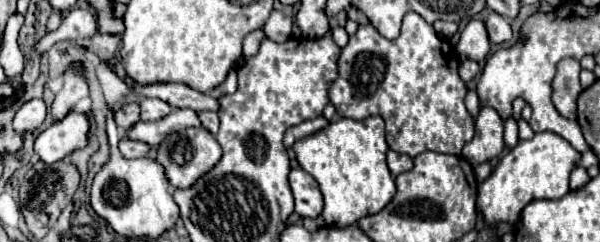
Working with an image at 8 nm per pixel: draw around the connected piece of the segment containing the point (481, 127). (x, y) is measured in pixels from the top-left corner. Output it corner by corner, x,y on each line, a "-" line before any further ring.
483,107
475,121
475,137
463,147
463,157
471,161
473,167
479,163
491,161
503,153
503,121
499,119
499,113
491,107

